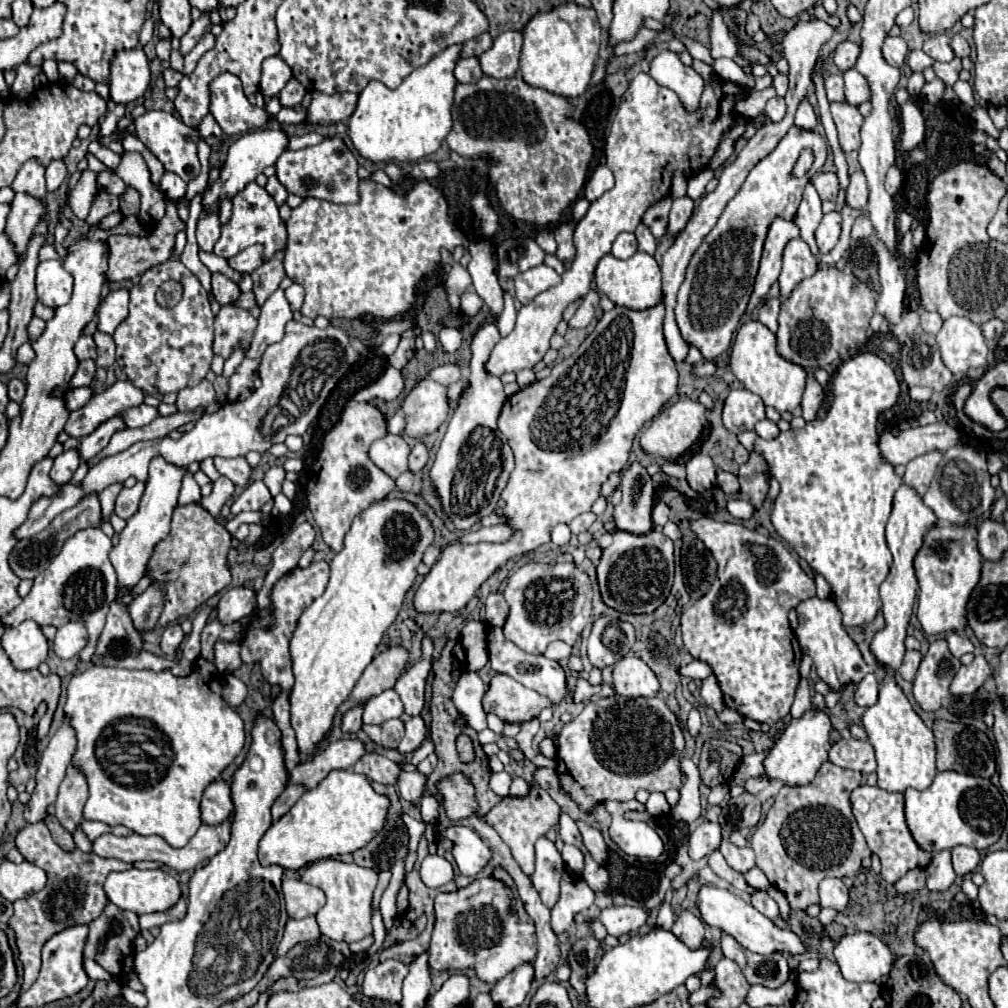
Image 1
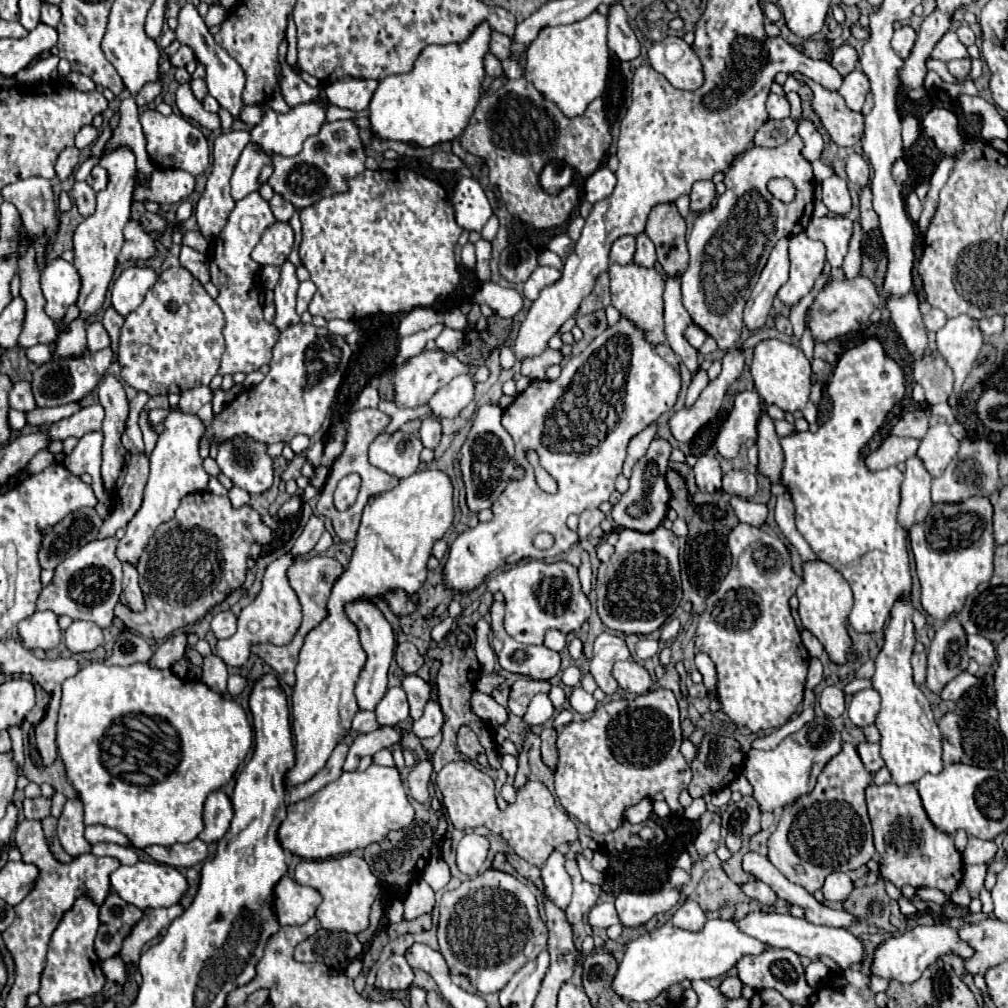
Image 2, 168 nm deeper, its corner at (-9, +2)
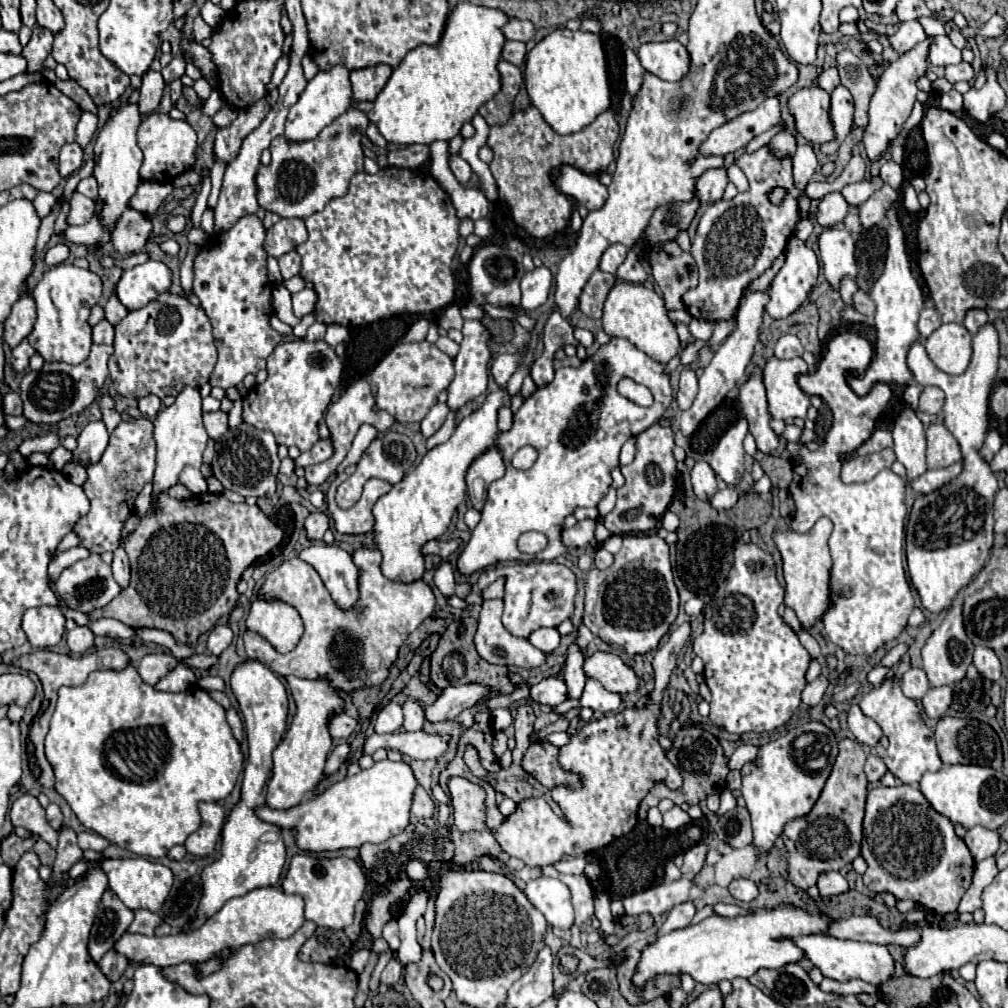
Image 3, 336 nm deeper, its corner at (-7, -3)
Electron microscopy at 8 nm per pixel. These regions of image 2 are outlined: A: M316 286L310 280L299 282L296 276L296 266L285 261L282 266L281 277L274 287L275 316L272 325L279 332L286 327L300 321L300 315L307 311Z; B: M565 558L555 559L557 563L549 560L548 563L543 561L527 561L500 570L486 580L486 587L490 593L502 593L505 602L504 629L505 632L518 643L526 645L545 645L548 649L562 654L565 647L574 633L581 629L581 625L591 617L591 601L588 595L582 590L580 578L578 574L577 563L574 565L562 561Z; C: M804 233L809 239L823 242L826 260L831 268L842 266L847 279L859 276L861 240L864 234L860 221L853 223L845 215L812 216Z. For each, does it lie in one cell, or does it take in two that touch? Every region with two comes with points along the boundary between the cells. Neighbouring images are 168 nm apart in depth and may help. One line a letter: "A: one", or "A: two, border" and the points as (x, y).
A: two, border (300, 283), (297, 287), (295, 299), (295, 309), (299, 315)
B: two, border (570, 637), (559, 630), (551, 629), (544, 636), (543, 643)
C: two, border (854, 223), (847, 244), (842, 265)

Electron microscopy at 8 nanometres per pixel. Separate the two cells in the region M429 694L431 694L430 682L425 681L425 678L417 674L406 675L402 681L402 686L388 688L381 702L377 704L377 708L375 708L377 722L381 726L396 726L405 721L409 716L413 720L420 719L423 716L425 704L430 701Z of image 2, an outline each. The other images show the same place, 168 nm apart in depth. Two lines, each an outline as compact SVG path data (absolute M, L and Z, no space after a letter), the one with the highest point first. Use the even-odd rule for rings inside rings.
M417 674L406 675L402 681L403 689L407 695L410 706L410 717L413 720L423 716L425 704L430 701L431 683Z
M403 686L388 688L375 708L377 722L381 726L396 726L410 716L410 706Z

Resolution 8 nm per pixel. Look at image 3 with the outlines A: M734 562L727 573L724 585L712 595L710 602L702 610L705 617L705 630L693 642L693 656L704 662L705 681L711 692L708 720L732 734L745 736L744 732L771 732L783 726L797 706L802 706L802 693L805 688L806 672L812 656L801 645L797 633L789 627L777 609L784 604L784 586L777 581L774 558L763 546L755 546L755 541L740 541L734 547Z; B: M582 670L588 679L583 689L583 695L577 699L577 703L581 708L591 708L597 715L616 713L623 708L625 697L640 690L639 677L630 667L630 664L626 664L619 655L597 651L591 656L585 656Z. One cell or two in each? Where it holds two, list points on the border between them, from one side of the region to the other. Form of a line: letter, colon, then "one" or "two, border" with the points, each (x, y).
A: one
B: two, border (588, 678), (596, 679), (608, 691), (616, 692), (623, 698)

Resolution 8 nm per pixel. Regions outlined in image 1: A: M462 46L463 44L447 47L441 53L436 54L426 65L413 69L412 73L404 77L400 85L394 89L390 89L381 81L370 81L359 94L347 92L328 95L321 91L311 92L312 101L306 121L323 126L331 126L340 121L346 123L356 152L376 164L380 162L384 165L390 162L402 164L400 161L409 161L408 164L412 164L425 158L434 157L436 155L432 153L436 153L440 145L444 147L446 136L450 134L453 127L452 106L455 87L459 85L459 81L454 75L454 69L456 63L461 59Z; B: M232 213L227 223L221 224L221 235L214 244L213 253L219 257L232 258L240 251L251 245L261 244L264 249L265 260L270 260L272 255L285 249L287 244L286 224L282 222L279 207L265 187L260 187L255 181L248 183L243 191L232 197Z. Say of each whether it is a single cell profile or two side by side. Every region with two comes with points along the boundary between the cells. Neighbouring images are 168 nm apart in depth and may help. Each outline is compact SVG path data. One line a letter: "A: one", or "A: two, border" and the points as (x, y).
A: two, border (359, 94), (355, 108), (346, 123)
B: one

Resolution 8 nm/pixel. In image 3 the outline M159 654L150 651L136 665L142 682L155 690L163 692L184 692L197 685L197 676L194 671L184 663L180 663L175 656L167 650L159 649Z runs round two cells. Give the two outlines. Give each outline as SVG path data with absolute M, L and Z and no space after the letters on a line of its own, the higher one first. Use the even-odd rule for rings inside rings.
M159 649L159 654L153 654L150 651L145 655L142 660L136 665L139 676L142 678L142 682L148 684L148 686L155 687L155 684L159 682L167 673L174 670L179 662L175 656L173 656L167 650Z
M178 662L174 670L155 684L155 690L172 693L184 692L184 690L195 687L197 680L198 678L191 668Z

